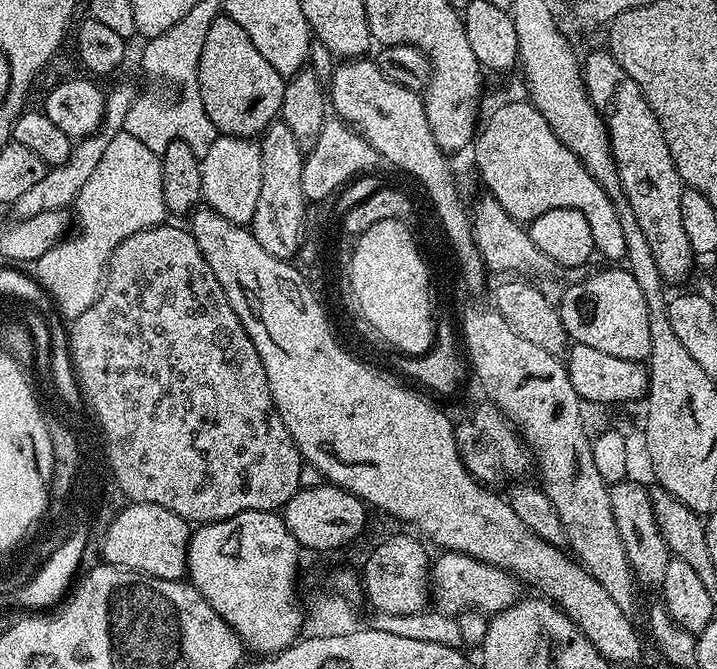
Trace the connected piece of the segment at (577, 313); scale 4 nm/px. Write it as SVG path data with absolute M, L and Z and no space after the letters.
M604 266L601 272L585 275L577 284L569 284L563 289L558 301L558 311L562 326L569 337L582 346L594 346L594 350L602 350L602 354L614 354L614 358L647 361L650 354L650 322L646 310L646 298L642 294L642 286L634 282L634 274L624 266Z

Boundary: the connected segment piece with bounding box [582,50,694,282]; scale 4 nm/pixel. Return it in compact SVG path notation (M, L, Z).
M601 50L590 53L588 57L585 55L582 60L582 71L590 102L604 119L614 162L618 166L618 174L624 187L624 196L628 199L630 210L634 210L634 218L638 218L638 226L642 226L646 242L650 242L650 254L654 254L654 262L658 262L660 277L666 282L684 280L692 268L694 253L689 240L686 239L686 229L682 226L682 181L674 166L670 146L666 146L662 126L654 110L645 102L638 82L634 82L634 78L630 78L630 74L626 74L626 70L618 66L611 52Z

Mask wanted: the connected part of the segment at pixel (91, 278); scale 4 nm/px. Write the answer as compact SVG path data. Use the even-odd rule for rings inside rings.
M119 132L110 138L102 162L98 162L94 174L86 178L86 186L76 195L75 208L74 220L80 223L80 233L69 235L46 250L34 264L36 280L51 297L55 311L68 322L76 320L78 314L86 314L98 298L112 251L135 232L165 223L160 157L133 135Z

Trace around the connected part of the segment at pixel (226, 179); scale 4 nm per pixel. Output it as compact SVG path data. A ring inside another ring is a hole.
M220 134L204 160L200 161L203 203L222 218L235 224L251 225L254 209L258 207L258 194L262 191L262 158L260 145L242 136Z

